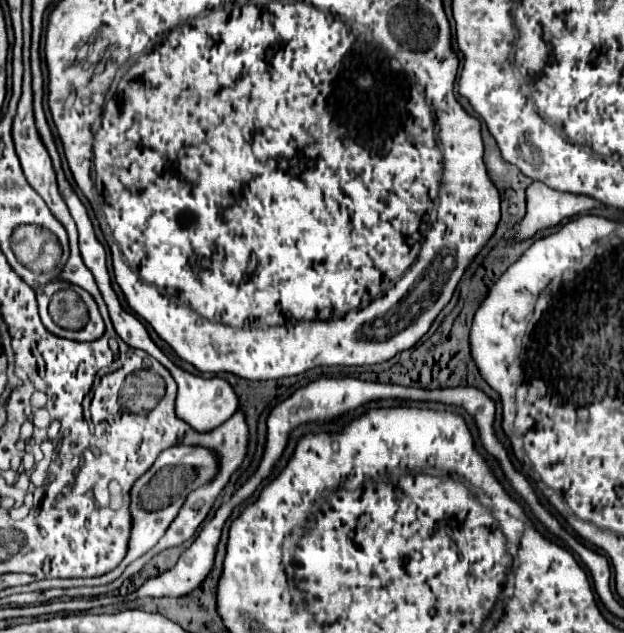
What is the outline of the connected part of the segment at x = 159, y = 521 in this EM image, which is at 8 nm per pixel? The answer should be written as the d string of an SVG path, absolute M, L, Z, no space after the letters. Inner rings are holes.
M176 445L176 447L162 451L158 455L158 459L154 461L154 465L130 489L130 507L128 509L130 509L130 517L132 517L132 529L130 529L130 539L128 539L128 553L122 559L122 563L102 577L94 577L94 579L44 579L44 581L24 585L24 589L26 591L44 591L44 589L52 589L52 587L62 587L62 589L80 587L80 585L92 587L92 585L106 585L106 583L118 579L122 575L122 571L128 567L128 563L132 563L134 559L138 559L140 555L144 555L146 551L150 551L158 543L158 539L166 533L168 525L178 515L178 509L182 507L182 501L186 499L186 495L192 489L210 481L216 473L216 467L218 467L218 463L216 463L214 453L210 453L204 447Z

